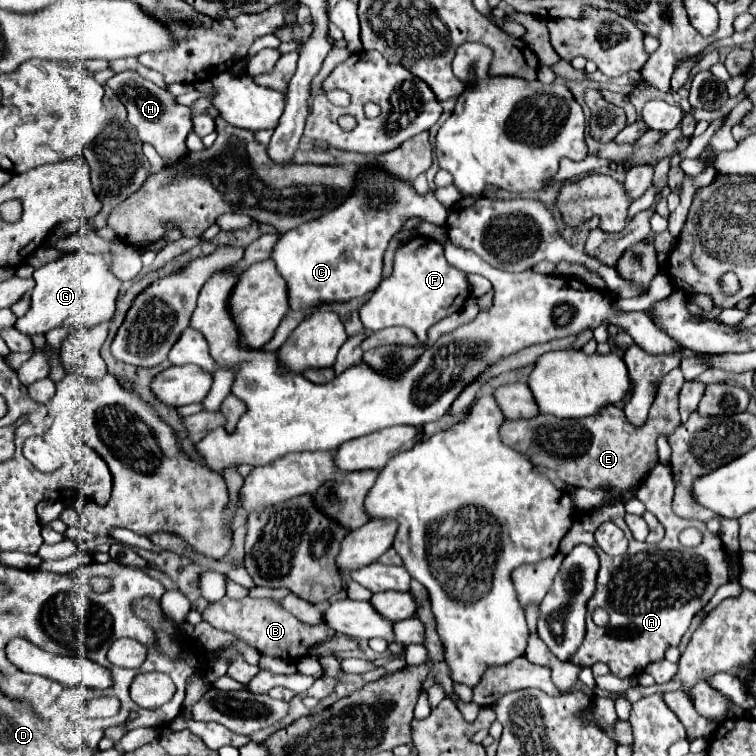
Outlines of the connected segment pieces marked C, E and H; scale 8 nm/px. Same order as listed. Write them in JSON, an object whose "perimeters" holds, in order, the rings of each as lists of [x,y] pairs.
{"perimeters":[[[[372,160],[362,162],[360,172],[356,174],[356,188],[350,192],[350,196],[344,200],[344,204],[338,204],[334,210],[326,212],[324,216],[310,220],[306,224],[300,224],[298,228],[284,232],[280,240],[276,242],[276,248],[272,252],[272,260],[276,262],[278,272],[288,282],[288,296],[290,296],[290,308],[300,310],[314,306],[318,302],[344,302],[358,296],[364,296],[366,292],[374,290],[382,280],[382,256],[388,248],[388,242],[396,232],[400,232],[410,216],[428,216],[428,222],[444,226],[448,210],[436,200],[434,192],[428,190],[426,194],[418,194],[414,184],[384,172],[382,168],[376,168]]],[[[680,368],[662,376],[660,392],[650,408],[644,428],[632,428],[622,408],[608,406],[596,416],[588,418],[556,418],[548,414],[536,416],[536,420],[506,420],[502,424],[502,440],[516,452],[528,456],[536,466],[552,468],[558,476],[576,488],[638,488],[644,482],[648,468],[658,464],[656,438],[658,434],[672,432],[680,426],[678,392],[684,384]]],[[[120,72],[108,80],[108,86],[118,94],[122,104],[126,106],[128,120],[136,128],[140,140],[144,144],[154,146],[156,152],[162,156],[164,164],[176,164],[178,160],[184,160],[188,156],[190,150],[186,148],[186,136],[192,130],[192,114],[188,106],[178,104],[174,94],[140,78],[136,72]]]]}

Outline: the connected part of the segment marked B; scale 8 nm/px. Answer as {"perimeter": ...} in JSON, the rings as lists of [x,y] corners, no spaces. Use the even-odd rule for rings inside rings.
{"perimeter":[[[224,596],[222,600],[206,606],[206,610],[202,612],[202,620],[212,624],[218,630],[234,634],[263,655],[276,656],[276,658],[288,660],[292,664],[296,664],[300,658],[304,658],[316,642],[334,636],[332,628],[328,628],[326,624],[316,624],[316,626],[302,624],[272,598],[246,596],[244,600],[232,600],[228,596]]]}

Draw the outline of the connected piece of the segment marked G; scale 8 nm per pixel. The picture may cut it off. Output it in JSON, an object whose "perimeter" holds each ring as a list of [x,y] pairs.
{"perimeter":[[[74,250],[34,270],[32,278],[36,280],[36,286],[32,290],[30,310],[16,320],[16,328],[26,336],[34,336],[46,334],[48,330],[58,326],[76,330],[78,326],[96,326],[112,318],[116,310],[116,296],[122,288],[122,282],[112,274],[112,262],[114,256],[110,252],[88,254],[82,250]]]}

